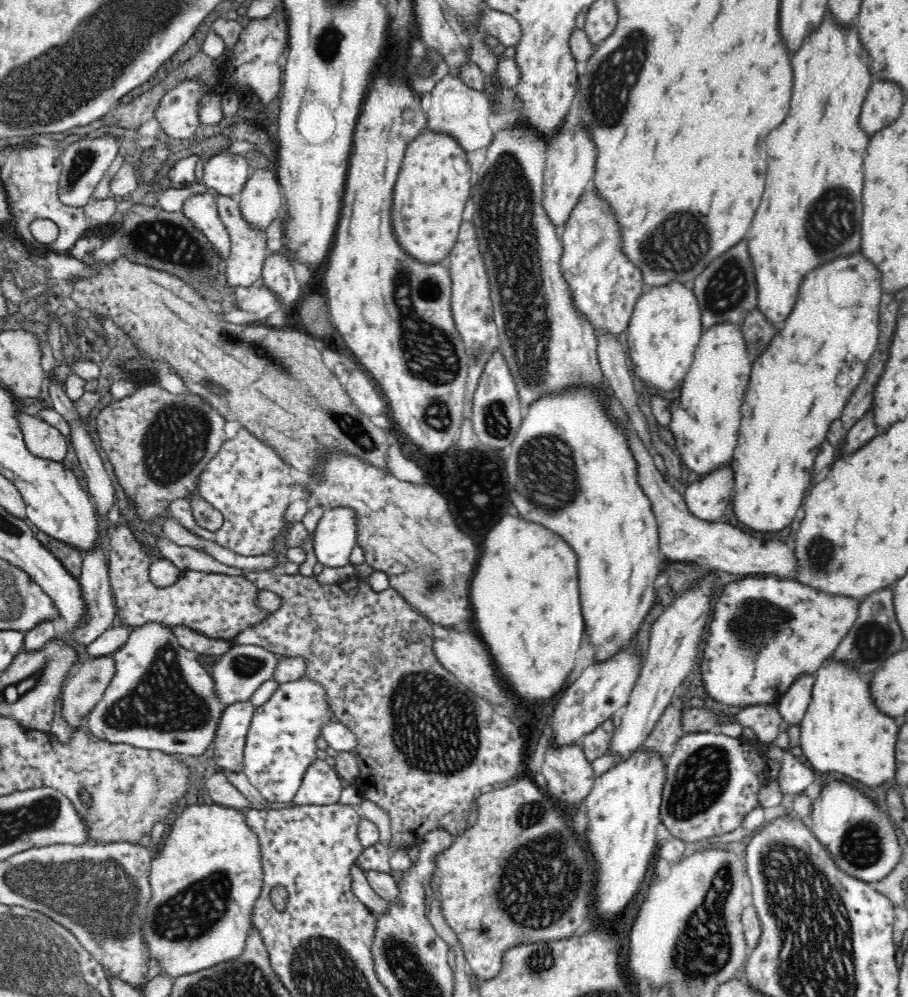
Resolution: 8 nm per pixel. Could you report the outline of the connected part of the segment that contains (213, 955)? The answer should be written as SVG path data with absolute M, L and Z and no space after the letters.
M213 803L188 806L178 814L166 838L166 844L151 860L149 885L152 898L148 904L150 918L148 914L144 916L141 930L149 950L149 960L156 960L163 974L172 976L175 980L185 974L230 962L244 952L253 908L261 895L261 854L258 834L246 824L242 809Z

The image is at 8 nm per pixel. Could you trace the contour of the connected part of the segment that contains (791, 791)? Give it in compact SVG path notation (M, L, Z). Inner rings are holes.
M770 746L767 755L770 759L781 762L782 767L777 779L785 800L806 790L808 786L816 782L816 777L821 777L812 768L808 768L802 764L790 751L784 751L784 749L776 746Z

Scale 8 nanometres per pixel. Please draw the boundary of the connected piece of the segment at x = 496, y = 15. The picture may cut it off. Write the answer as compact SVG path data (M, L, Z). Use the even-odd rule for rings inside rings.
M484 9L478 20L479 30L498 38L499 42L507 46L515 46L521 40L520 23L510 14L492 9Z

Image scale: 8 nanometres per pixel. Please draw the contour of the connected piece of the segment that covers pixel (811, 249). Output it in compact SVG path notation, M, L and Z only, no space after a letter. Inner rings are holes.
M826 14L822 26L808 35L806 42L802 44L800 52L796 52L792 56L792 70L794 70L794 88L792 88L792 100L790 100L790 112L786 116L786 120L774 128L774 132L770 132L770 136L766 136L766 146L768 146L768 166L766 172L766 190L764 190L764 196L762 196L762 202L760 202L760 208L754 216L754 222L750 226L750 232L748 232L748 250L750 250L750 257L754 262L754 274L756 274L756 287L758 288L757 308L762 311L762 314L772 323L778 330L784 320L788 318L801 290L802 280L808 272L812 272L814 268L830 262L830 260L836 260L838 256L848 256L848 254L854 254L860 250L860 222L862 222L862 184L864 184L864 172L862 172L862 164L864 164L864 152L867 152L868 148L868 136L858 128L860 126L858 118L860 116L860 108L862 108L862 102L866 98L866 92L872 84L872 74L870 74L870 68L868 68L868 54L866 50L862 48L860 40L858 40L858 34L848 26L848 28L842 28L842 26L836 26L836 22L832 20L830 14Z

